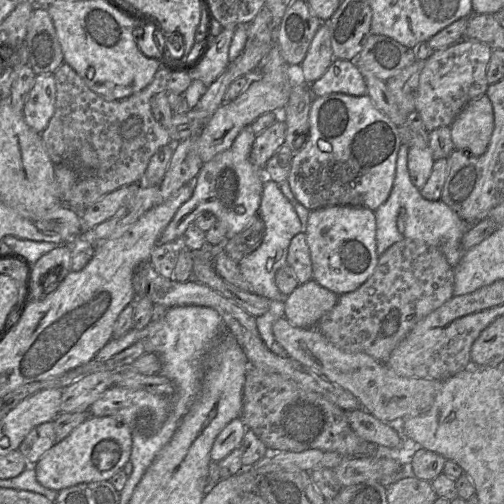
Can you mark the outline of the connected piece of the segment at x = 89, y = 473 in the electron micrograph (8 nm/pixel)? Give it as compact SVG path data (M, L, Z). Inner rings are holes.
M90 416L41 456L34 466L36 479L57 492L80 483L108 481L129 461L131 449L132 432L125 423L111 416Z

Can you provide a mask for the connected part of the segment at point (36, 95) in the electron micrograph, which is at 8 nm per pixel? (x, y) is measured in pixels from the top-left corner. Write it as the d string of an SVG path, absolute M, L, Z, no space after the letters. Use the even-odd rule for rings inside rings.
M51 73L38 74L34 86L25 101L22 115L25 123L41 134L53 116L56 100L54 76Z

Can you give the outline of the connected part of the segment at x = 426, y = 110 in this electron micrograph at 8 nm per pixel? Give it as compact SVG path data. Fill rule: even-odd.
M462 39L445 48L424 52L425 64L420 74L415 110L420 114L424 130L449 126L461 110L488 89L487 67L492 49L475 39Z

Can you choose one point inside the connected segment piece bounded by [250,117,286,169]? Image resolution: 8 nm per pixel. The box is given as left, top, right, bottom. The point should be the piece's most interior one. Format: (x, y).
(266, 143)

